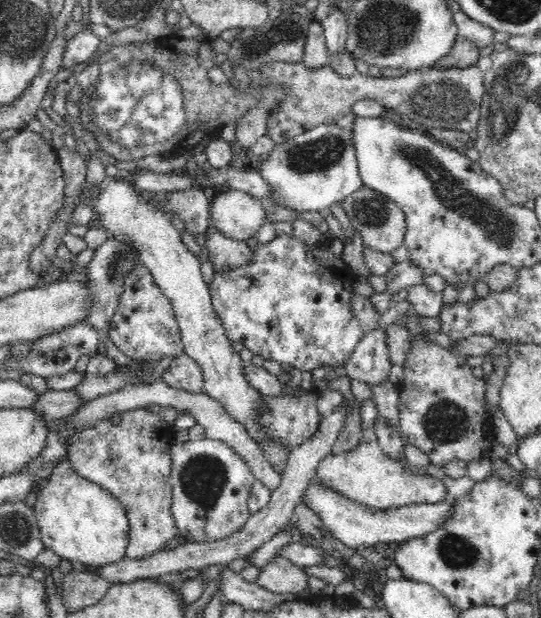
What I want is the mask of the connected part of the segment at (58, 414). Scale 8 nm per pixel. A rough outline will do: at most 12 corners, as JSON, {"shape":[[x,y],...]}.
{"shape":[[46,391],[30,409],[48,423],[82,406],[74,391]]}

